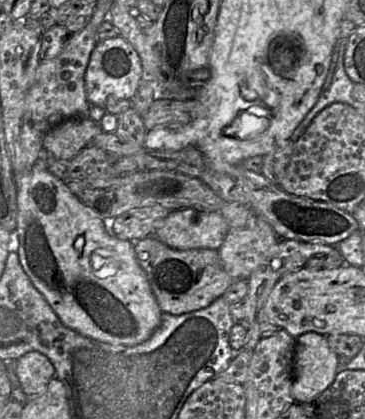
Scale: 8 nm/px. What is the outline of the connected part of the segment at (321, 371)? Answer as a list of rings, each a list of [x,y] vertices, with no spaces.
[[[308,332],[296,338],[292,386],[295,403],[311,401],[333,383],[338,359],[326,336]]]

